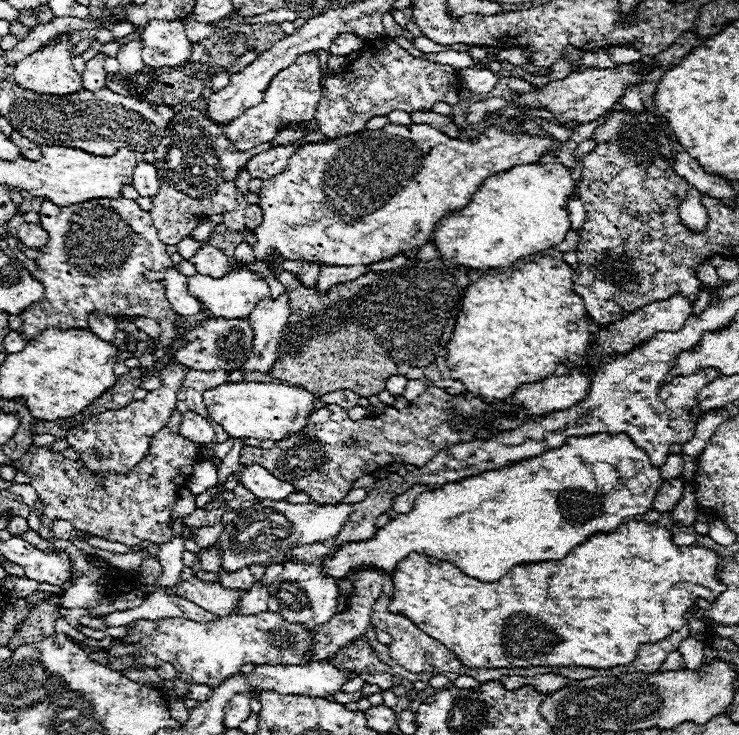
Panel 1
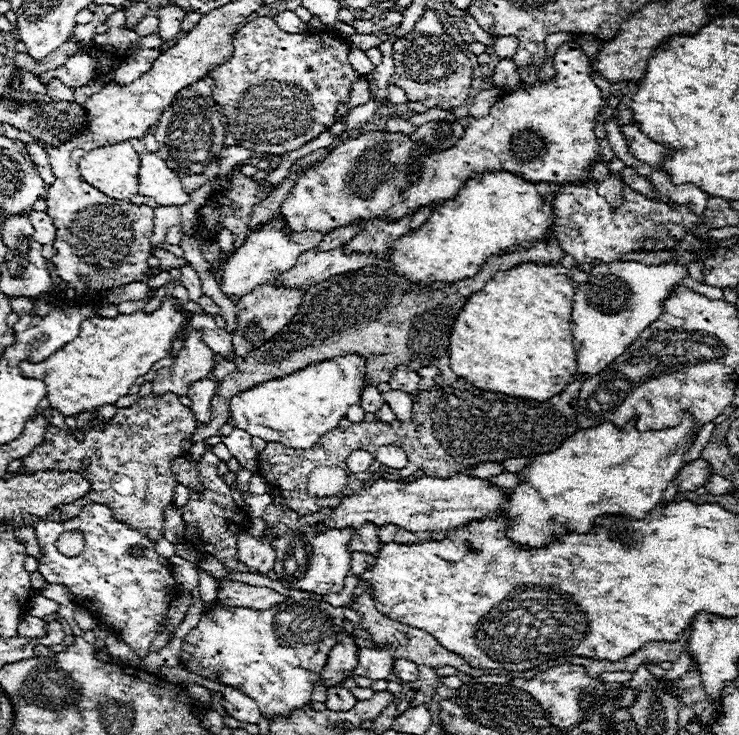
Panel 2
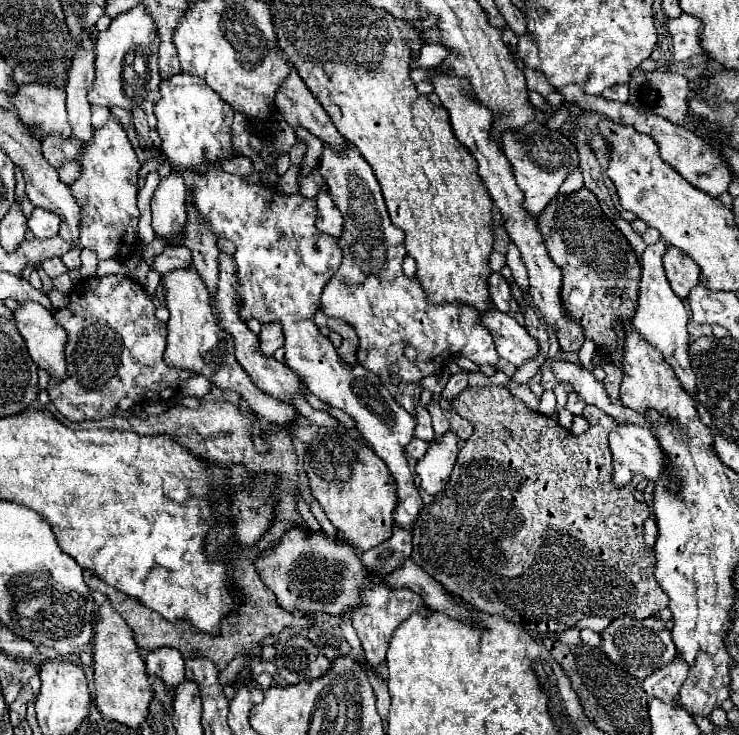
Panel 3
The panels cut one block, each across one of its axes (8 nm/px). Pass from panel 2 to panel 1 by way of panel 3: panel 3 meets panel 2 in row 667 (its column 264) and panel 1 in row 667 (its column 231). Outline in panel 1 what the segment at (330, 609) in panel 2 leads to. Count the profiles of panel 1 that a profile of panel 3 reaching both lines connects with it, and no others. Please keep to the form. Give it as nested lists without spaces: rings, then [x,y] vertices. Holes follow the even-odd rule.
[[[260,612],[252,616],[224,616],[214,622],[194,622],[186,618],[170,620],[136,620],[130,624],[130,634],[116,638],[108,652],[108,668],[122,672],[128,666],[156,668],[156,658],[170,662],[178,672],[178,678],[192,684],[204,684],[208,688],[220,686],[226,678],[240,672],[240,666],[250,662],[260,664],[304,664],[306,652],[312,644],[310,630],[300,624],[284,622],[280,614]]]

